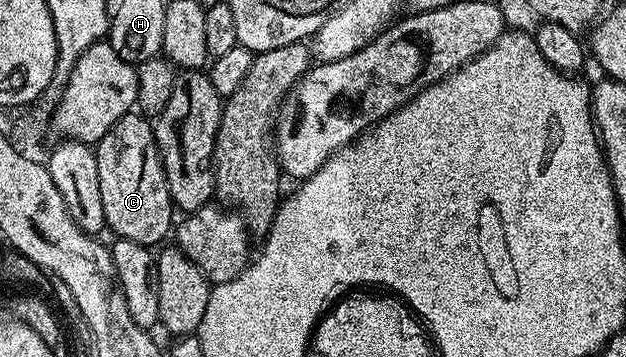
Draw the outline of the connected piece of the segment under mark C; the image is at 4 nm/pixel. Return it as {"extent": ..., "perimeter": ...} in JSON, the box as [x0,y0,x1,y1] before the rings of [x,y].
{"extent":[96,113,176,248],"perimeter":[[[131,113],[120,117],[120,121],[116,125],[112,125],[112,129],[108,129],[108,133],[104,133],[104,137],[96,144],[96,154],[100,169],[100,198],[104,200],[106,227],[114,230],[113,234],[119,239],[136,241],[149,248],[153,248],[154,243],[161,244],[163,242],[161,239],[169,231],[171,234],[172,228],[175,226],[176,208],[168,189],[166,170],[158,155],[153,122],[142,113]]]}

